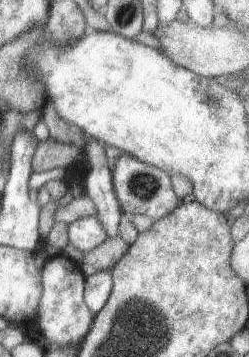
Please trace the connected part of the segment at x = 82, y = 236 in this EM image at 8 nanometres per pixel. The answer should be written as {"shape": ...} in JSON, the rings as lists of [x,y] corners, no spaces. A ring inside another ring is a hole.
{"shape":[[[96,217],[80,218],[68,225],[69,243],[80,252],[90,252],[108,238],[104,226]]]}

